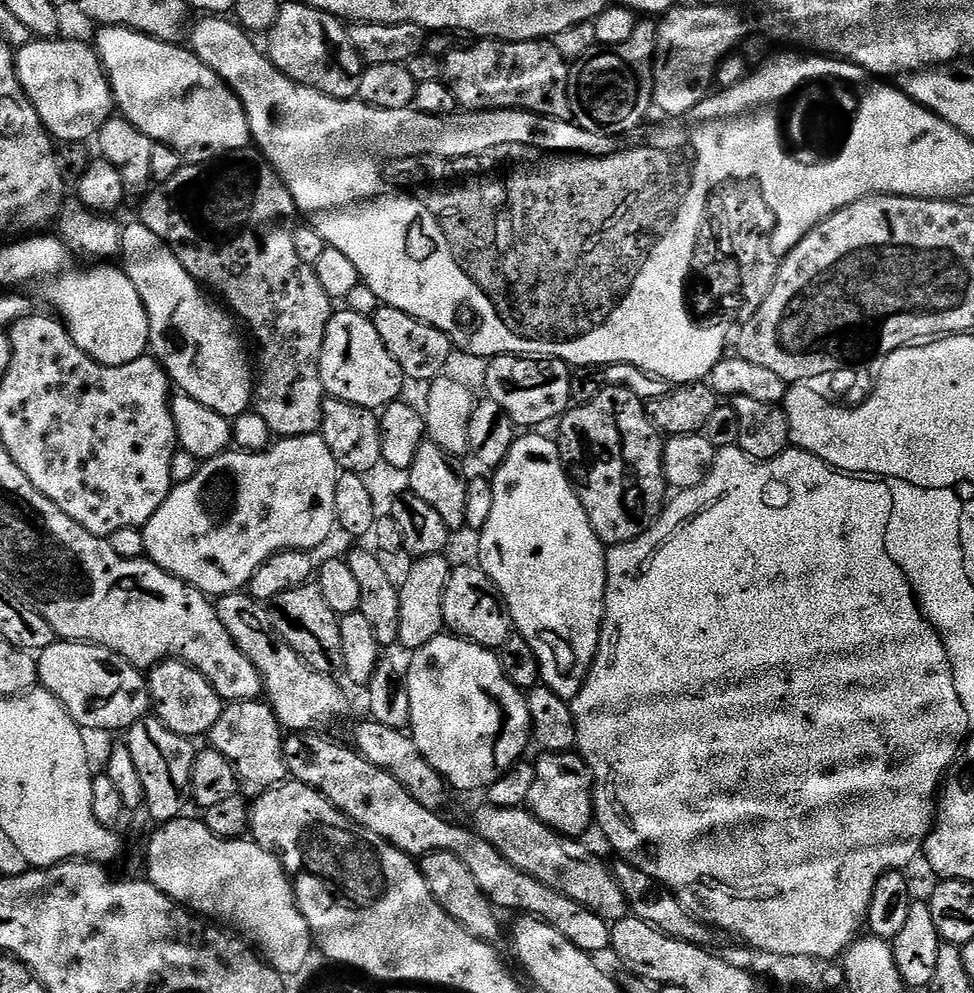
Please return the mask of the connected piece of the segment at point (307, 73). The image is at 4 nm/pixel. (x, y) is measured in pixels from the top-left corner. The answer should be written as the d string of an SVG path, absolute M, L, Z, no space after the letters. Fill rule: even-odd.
M307 2L281 3L280 13L271 32L267 33L266 55L272 65L295 84L318 90L335 100L355 100L360 95L360 83L366 67L350 42L345 21L339 16L318 10Z

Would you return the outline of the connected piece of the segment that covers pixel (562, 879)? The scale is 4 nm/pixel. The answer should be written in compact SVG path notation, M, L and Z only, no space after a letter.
M483 807L476 812L474 831L497 848L506 862L518 866L518 870L530 874L530 878L538 878L538 882L566 894L566 898L574 898L574 902L586 906L606 921L615 922L629 915L626 894L616 881L615 871L607 868L590 849L583 848L579 839L561 836L527 807Z

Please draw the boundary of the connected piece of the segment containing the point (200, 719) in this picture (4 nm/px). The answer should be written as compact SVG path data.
M178 660L155 665L150 672L150 688L155 699L156 696L160 699L158 718L179 736L197 738L203 732L204 735L211 733L226 709L225 701L220 699L210 681L198 669Z

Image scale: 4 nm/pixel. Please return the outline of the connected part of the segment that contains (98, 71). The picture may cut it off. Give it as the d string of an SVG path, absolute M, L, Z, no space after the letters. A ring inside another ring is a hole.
M34 38L29 44L21 46L16 52L16 73L22 82L25 94L27 94L30 98L30 102L34 106L34 110L38 110L40 120L44 123L44 128L48 131L48 135L52 137L53 141L61 142L60 140L65 140L63 142L65 145L76 146L81 142L88 142L84 140L91 141L103 124L105 124L107 120L112 119L114 115L114 101L112 98L112 87L108 81L107 74L104 72L104 64L100 60L100 54L96 51L95 47L93 47L91 43L83 44L80 40L64 39L65 38Z

